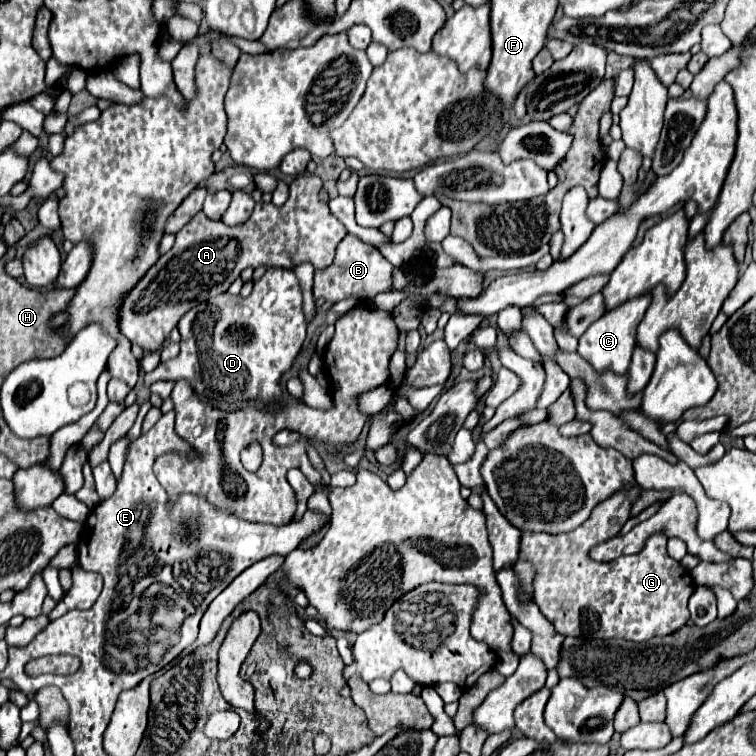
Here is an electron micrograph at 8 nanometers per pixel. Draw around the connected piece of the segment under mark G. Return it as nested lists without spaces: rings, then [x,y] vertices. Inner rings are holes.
[[[611,496],[611,500],[599,504],[599,508],[591,512],[589,520],[573,532],[559,536],[547,536],[543,532],[523,532],[523,552],[519,552],[519,560],[535,564],[535,604],[559,634],[577,638],[625,638],[633,642],[647,642],[653,636],[673,634],[689,620],[687,600],[695,590],[695,584],[691,574],[687,572],[685,576],[685,568],[667,554],[665,536],[651,536],[643,552],[635,556],[623,556],[613,562],[593,562],[587,556],[591,546],[605,542],[607,538],[613,538],[625,522],[627,504],[623,504],[623,496]]]

